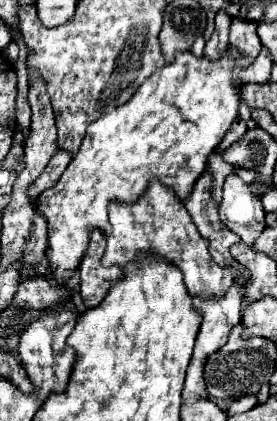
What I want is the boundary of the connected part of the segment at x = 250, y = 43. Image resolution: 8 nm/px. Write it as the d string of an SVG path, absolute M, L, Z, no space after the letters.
M232 18L232 28L230 28L230 44L236 44L240 52L248 52L252 60L260 52L260 38L256 34L256 22L252 20L240 20Z

